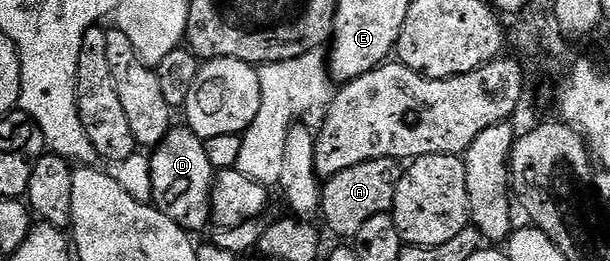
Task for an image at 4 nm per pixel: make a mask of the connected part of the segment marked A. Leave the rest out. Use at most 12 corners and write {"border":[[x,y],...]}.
{"border":[[394,158],[364,161],[321,185],[326,227],[356,238],[392,210],[402,172]]}

